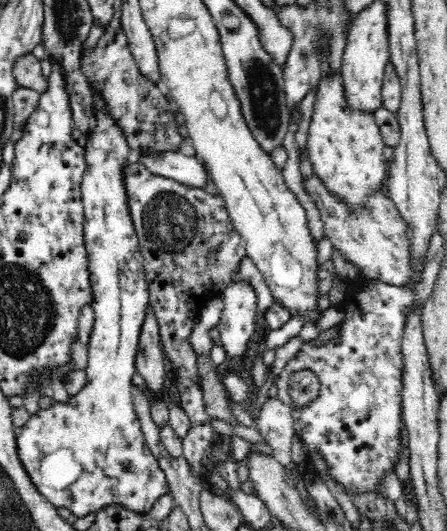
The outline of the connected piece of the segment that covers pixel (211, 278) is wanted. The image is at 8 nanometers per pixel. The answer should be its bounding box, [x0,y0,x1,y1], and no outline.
[122,156,247,480]

